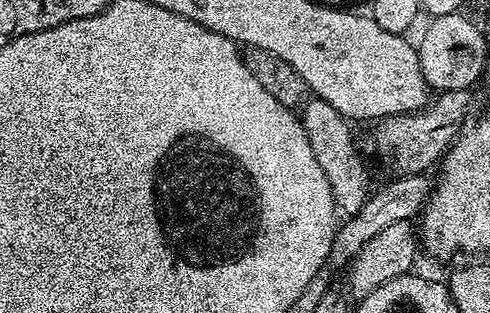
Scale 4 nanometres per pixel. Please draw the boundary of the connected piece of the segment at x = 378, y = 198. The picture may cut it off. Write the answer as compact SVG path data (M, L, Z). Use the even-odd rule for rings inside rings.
M414 173L408 177L395 175L390 178L392 181L388 185L383 185L380 189L378 186L367 198L365 207L361 207L357 215L346 218L336 228L326 264L342 270L351 258L357 255L357 251L361 251L361 247L365 247L365 243L369 243L373 235L378 235L384 227L389 227L389 223L401 223L418 218L423 206L427 204L428 197L431 196L433 181L432 178L429 178L430 176L421 173Z

